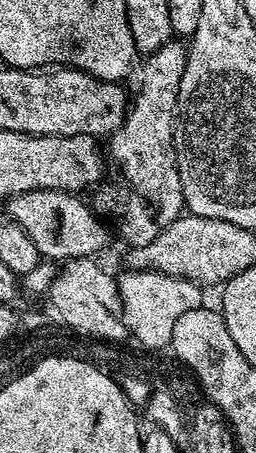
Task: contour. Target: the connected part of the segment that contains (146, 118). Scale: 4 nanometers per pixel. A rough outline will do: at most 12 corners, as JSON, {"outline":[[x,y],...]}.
{"outline":[[186,47],[144,59],[108,157],[129,248],[185,210],[173,128]]}

